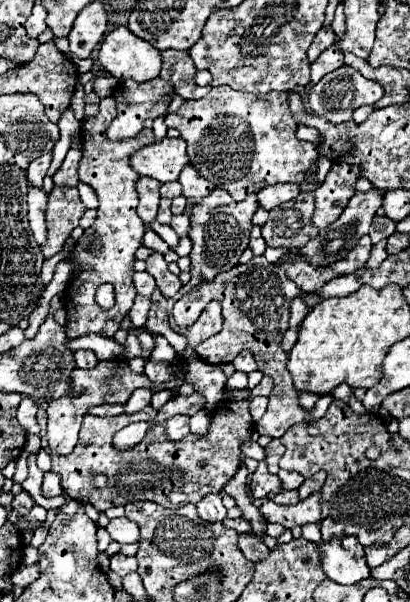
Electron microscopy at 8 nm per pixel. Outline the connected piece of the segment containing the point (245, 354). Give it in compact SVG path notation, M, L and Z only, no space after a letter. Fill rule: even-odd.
M241 351L235 359L233 359L233 365L237 371L245 371L245 373L251 373L257 369L257 363L253 359L253 355L249 351Z

